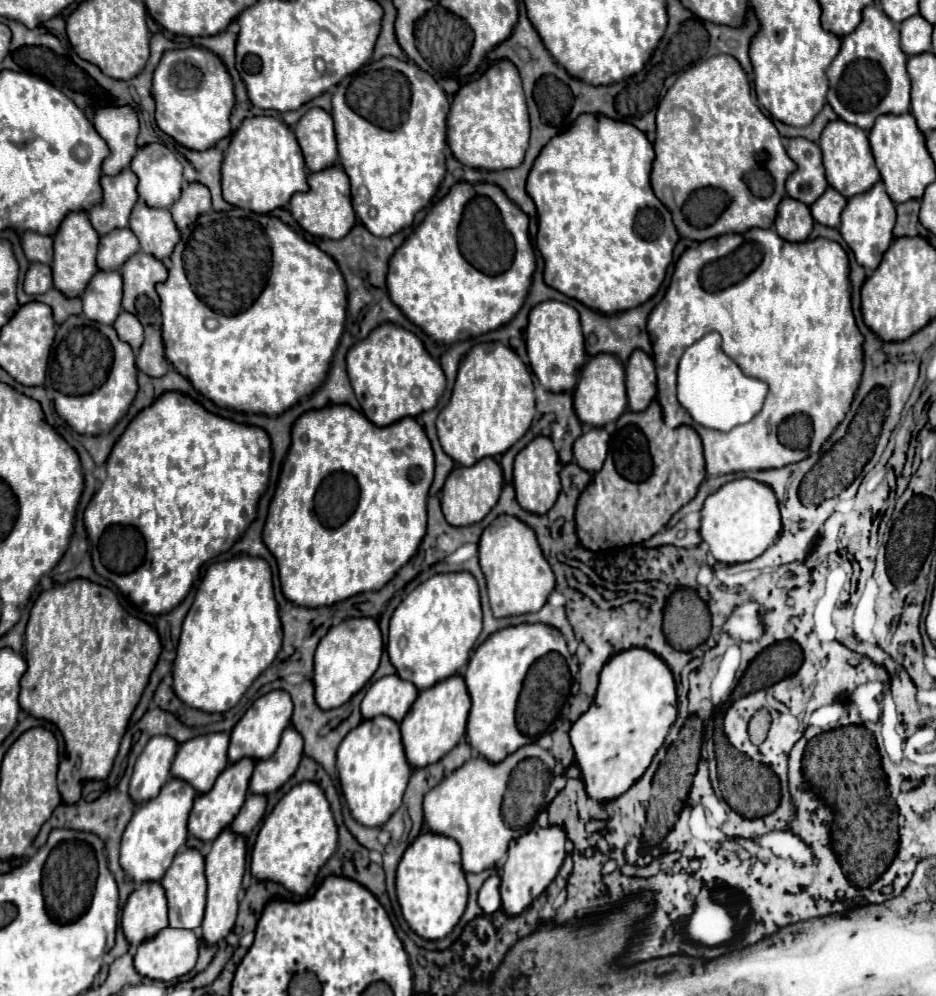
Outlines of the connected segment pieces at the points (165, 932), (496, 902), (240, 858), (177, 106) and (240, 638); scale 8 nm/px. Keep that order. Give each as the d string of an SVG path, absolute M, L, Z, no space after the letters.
M163 928L135 952L135 968L151 980L173 980L195 968L199 938L193 930Z
M489 876L485 884L479 890L479 906L485 914L493 914L501 908L501 896L499 896L499 876Z
M229 828L223 830L205 856L205 876L207 876L207 908L201 924L201 938L207 946L215 946L233 928L237 918L237 896L241 890L241 880L245 874L245 838L233 834Z
M191 46L165 52L153 74L153 98L157 104L157 126L185 148L207 150L231 132L229 116L235 106L233 82L221 58L207 48Z
M247 554L235 556L227 562L215 562L201 580L193 606L183 622L173 668L173 690L177 698L191 708L203 712L227 712L241 700L253 680L275 660L279 648L281 620L277 614L277 602L273 598L269 564L263 558L253 558Z

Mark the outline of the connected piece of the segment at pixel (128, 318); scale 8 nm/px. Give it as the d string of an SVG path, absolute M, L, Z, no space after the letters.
M121 312L117 316L113 328L121 336L121 340L125 340L133 348L133 352L137 352L141 348L141 344L143 344L143 326L141 326L141 322L133 314Z

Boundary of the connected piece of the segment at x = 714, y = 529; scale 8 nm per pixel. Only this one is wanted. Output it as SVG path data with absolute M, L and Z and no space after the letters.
M741 478L723 484L705 500L701 510L701 538L709 544L709 552L721 564L749 562L761 556L781 532L781 516L775 492L757 480Z

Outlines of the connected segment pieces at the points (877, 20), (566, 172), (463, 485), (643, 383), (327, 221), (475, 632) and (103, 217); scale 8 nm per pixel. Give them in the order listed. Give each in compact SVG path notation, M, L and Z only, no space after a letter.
M867 6L863 10L863 22L855 32L841 38L841 50L827 68L827 102L841 120L863 130L871 130L883 114L907 114L911 84L905 64L907 54L901 50L897 26L879 8Z
M581 114L567 132L549 140L527 178L527 192L539 214L537 248L545 260L547 286L607 316L635 308L657 292L679 234L669 210L653 194L649 182L653 160L653 146L641 130L595 114Z
M483 458L473 466L453 468L441 490L441 506L445 520L453 526L469 526L481 522L489 514L489 510L497 504L501 488L503 488L503 472L493 458Z
M637 350L629 358L625 366L625 384L629 396L629 410L641 412L645 410L657 396L657 376L653 360Z
M333 166L321 172L309 174L307 184L309 184L309 190L295 194L289 202L289 212L293 214L293 218L311 236L329 238L329 240L343 238L357 222L357 216L351 206L351 190L349 190L347 174L341 168Z
M469 572L435 574L421 582L395 608L389 624L387 652L397 670L397 676L415 684L417 690L453 676L463 664L481 632L481 602L479 586Z
M127 168L117 176L101 176L101 188L103 188L103 204L93 206L89 210L89 220L99 236L105 236L105 232L111 232L113 228L127 228L129 226L129 214L137 202L137 176Z

